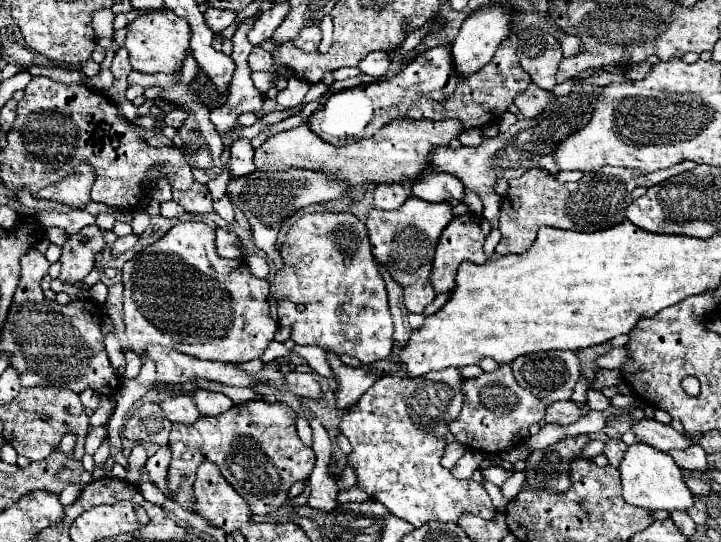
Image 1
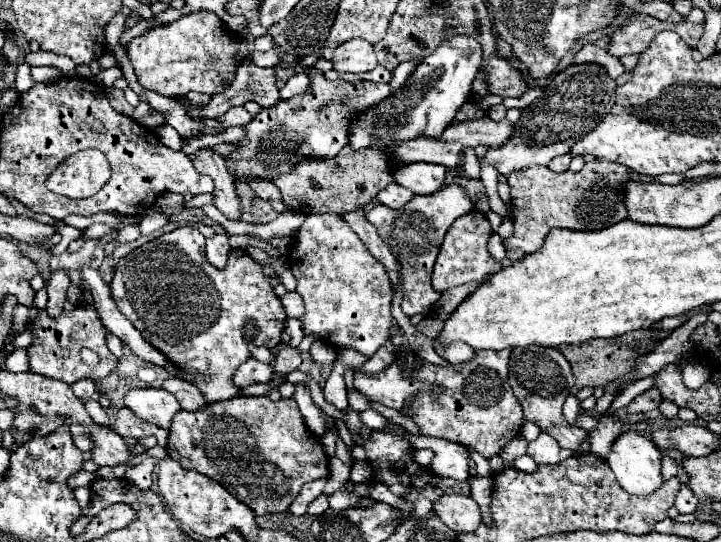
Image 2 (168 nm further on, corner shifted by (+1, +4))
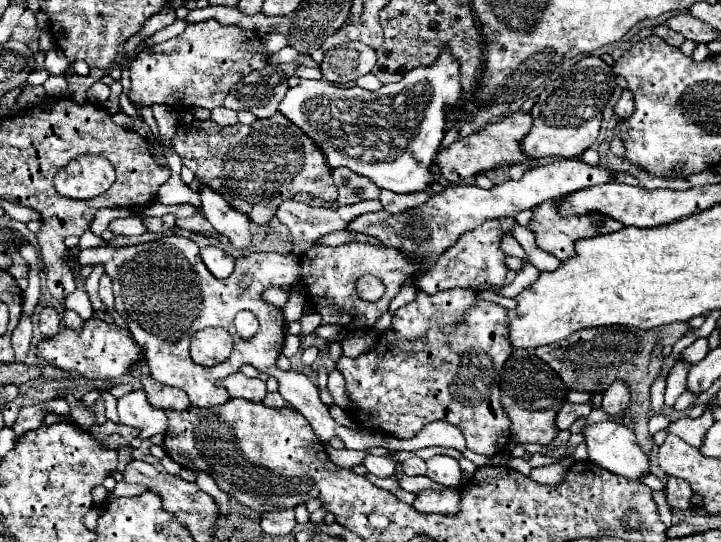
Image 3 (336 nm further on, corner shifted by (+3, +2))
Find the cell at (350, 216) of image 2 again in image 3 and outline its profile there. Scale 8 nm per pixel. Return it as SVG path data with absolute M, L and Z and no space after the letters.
M284 200L280 204L280 208L276 210L276 218L288 226L288 230L292 232L292 242L294 242L294 254L302 254L306 252L306 248L310 248L320 236L324 234L330 234L334 230L348 230L348 224L358 218L360 214L366 214L366 212L376 212L376 210L382 210L382 204L380 200L362 200L360 204L352 204L352 206L342 206L342 208L336 208L336 210L328 210L328 208L312 208L308 204L300 204L300 202L294 202L294 200Z

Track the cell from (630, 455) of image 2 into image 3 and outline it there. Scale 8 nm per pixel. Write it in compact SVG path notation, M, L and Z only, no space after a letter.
M600 422L600 424L592 424L586 426L582 430L582 434L586 436L586 446L588 446L588 458L594 464L600 464L602 468L630 480L630 482L640 482L648 472L650 472L650 460L648 454L640 448L640 444L636 442L634 432L624 426L624 424L614 424L614 422Z

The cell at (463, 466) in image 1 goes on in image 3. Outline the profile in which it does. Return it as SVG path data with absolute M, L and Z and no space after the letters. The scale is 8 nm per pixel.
M438 454L430 460L426 460L426 466L428 466L428 472L426 476L438 484L444 484L444 486L458 486L460 480L462 480L462 470L458 466L458 460L454 460L452 456L444 456L444 454Z

